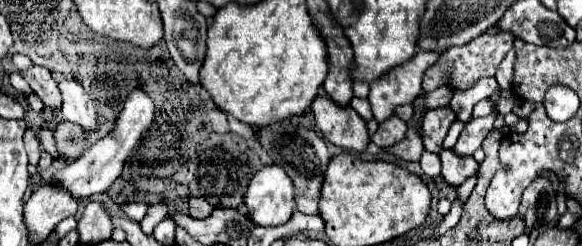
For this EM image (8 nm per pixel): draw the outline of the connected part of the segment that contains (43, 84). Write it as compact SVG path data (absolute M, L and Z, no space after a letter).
M31 65L29 69L21 71L23 79L29 83L29 87L33 89L33 93L43 101L43 111L41 111L41 119L45 123L55 121L55 109L61 107L61 91L57 87L57 81L53 79L53 73L47 67L39 67L39 65Z

